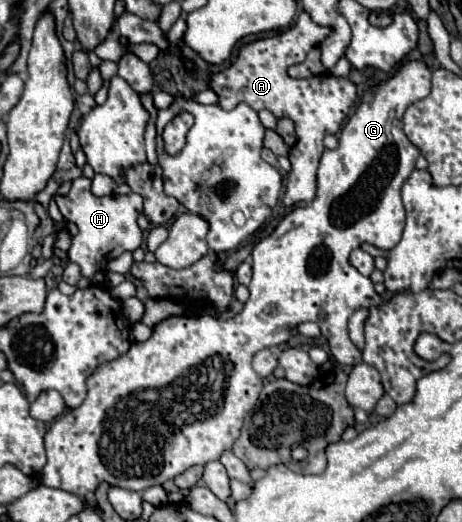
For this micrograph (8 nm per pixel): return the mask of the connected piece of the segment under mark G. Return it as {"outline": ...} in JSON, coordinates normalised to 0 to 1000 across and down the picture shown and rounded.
{"outline":[[[877,119],[864,138],[842,149],[833,161],[816,165],[816,169],[799,169],[777,199],[777,207],[768,211],[768,218],[751,230],[751,238],[742,241],[738,257],[734,257],[734,284],[712,291],[703,287],[695,310],[690,310],[690,326],[686,326],[686,375],[682,383],[669,391],[669,395],[639,397],[634,406],[626,414],[617,414],[604,433],[595,437],[595,444],[587,452],[578,452],[574,460],[565,460],[548,483],[543,483],[543,494],[548,494],[548,533],[543,533],[543,544],[539,544],[539,575],[530,579],[526,594],[496,609],[496,613],[470,613],[461,609],[457,602],[435,602],[435,605],[370,605],[353,617],[344,617],[335,628],[331,628],[331,644],[314,655],[292,655],[275,678],[258,682],[253,690],[240,690],[223,701],[214,701],[188,728],[188,762],[184,770],[162,782],[162,785],[149,785],[145,793],[128,797],[123,805],[115,805],[115,812],[106,816],[102,831],[97,831],[97,858],[102,858],[102,889],[84,912],[84,923],[106,931],[106,935],[128,935],[128,939],[145,939],[154,946],[167,946],[175,954],[197,954],[197,946],[206,943],[206,935],[219,927],[219,923],[232,923],[240,931],[258,931],[258,935],[271,935],[271,939],[288,939],[288,943],[310,943],[327,931],[340,931],[340,927],[353,927],[357,920],[370,920],[379,912],[387,912],[392,904],[400,904],[405,897],[422,893],[422,889],[448,889],[457,881],[474,881],[478,866],[483,862],[500,862],[504,847],[517,839],[517,824],[526,816],[526,805],[535,797],[535,789],[552,778],[561,755],[565,755],[565,743],[569,743],[569,732],[561,724],[561,716],[552,716],[552,709],[543,705],[543,690],[548,682],[561,674],[561,670],[574,670],[574,667],[587,667],[587,663],[604,663],[613,655],[621,655],[630,648],[630,632],[656,617],[682,617],[690,628],[695,628],[695,640],[708,648],[712,655],[712,670],[721,678],[721,686],[742,697],[742,701],[773,701],[781,697],[781,674],[768,667],[768,659],[760,655],[755,648],[755,636],[751,636],[751,617],[755,617],[755,605],[777,594],[777,590],[799,590],[799,586],[816,586],[829,579],[829,571],[812,559],[807,552],[807,540],[803,533],[794,529],[781,529],[781,521],[768,521],[768,513],[755,506],[755,487],[777,475],[786,464],[799,464],[825,479],[846,479],[864,456],[868,456],[868,444],[872,444],[872,433],[877,433],[877,398],[872,398],[872,387],[868,387],[868,356],[872,349],[885,341],[885,333],[894,330],[898,322],[898,307],[903,299],[911,295],[903,280],[894,280],[885,272],[885,264],[877,261],[872,253],[872,218],[877,211],[920,188],[924,180],[933,176],[933,134],[916,123],[916,119]]]}

